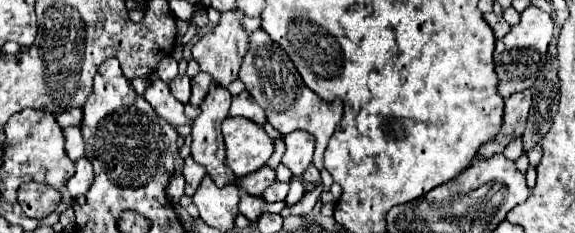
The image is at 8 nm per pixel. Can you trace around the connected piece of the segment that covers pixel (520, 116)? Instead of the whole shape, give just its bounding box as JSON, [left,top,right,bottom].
[480,90,530,158]

